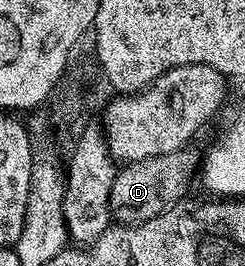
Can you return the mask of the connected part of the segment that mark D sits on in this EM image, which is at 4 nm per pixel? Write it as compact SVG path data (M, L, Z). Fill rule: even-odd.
M191 148L169 152L165 156L153 156L137 162L120 165L115 171L113 192L109 192L111 216L116 223L136 226L165 214L176 204L182 203L187 194L191 177L196 177L201 158Z

